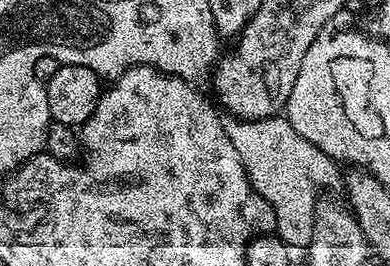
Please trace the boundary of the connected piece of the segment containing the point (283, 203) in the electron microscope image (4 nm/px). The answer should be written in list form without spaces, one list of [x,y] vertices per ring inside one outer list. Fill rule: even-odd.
[[[286,116],[244,121],[239,128],[243,129],[228,128],[227,134],[233,147],[237,147],[237,155],[241,155],[251,186],[273,207],[275,233],[289,247],[306,247],[313,239],[314,209],[321,197],[315,181],[337,180],[340,166],[309,139],[297,135]]]

